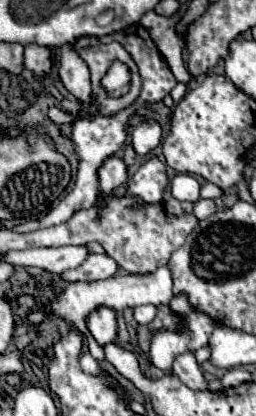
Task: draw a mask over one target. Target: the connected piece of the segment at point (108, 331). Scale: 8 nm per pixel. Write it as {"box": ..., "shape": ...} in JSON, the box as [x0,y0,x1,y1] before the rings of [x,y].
{"box":[88,307,116,345],"shape":[[[98,307],[88,315],[88,329],[100,345],[116,339],[116,311],[110,307]]]}

